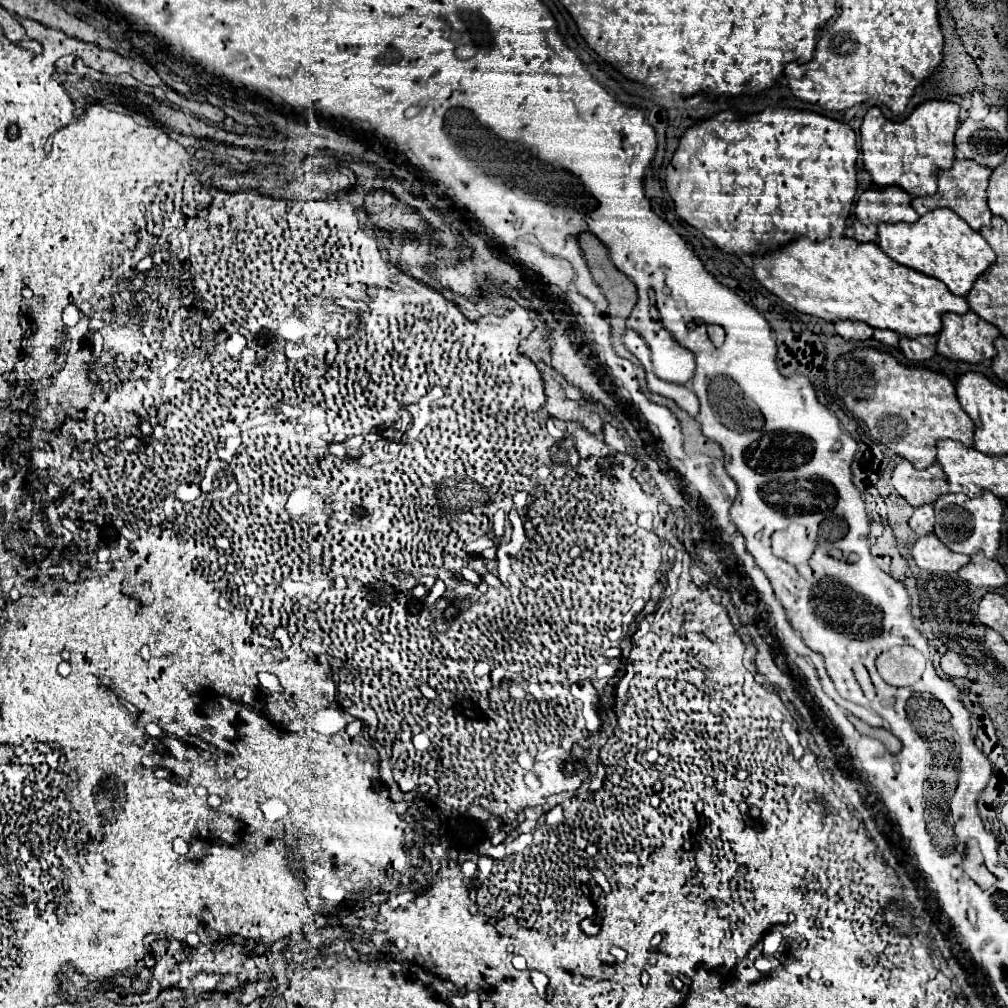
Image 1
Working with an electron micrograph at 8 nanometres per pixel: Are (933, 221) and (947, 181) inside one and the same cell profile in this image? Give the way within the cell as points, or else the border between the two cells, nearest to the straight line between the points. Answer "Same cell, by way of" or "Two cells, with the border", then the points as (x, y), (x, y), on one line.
Two cells, with the border (919, 216), (924, 216), (924, 214), (932, 210), (949, 208), (960, 216), (962, 220), (965, 220), (972, 230), (980, 231)

